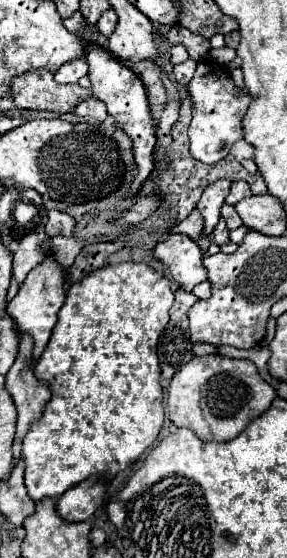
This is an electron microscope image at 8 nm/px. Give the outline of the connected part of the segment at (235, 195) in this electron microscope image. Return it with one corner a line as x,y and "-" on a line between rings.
240,180
240,182
232,182
232,188
230,188
230,194
226,196
226,202
234,206
236,202
240,202
242,198
248,198
248,196
252,196
252,192
250,192
250,184
248,184
248,182
244,182
244,180

